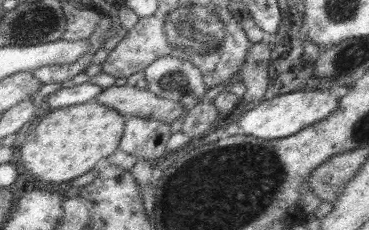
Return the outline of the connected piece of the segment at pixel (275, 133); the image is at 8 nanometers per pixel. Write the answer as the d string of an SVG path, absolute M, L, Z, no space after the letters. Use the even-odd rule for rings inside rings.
M303 89L277 94L269 101L260 101L259 105L245 111L236 123L239 133L243 135L265 140L281 139L326 118L337 107L339 100L331 96L328 90Z

